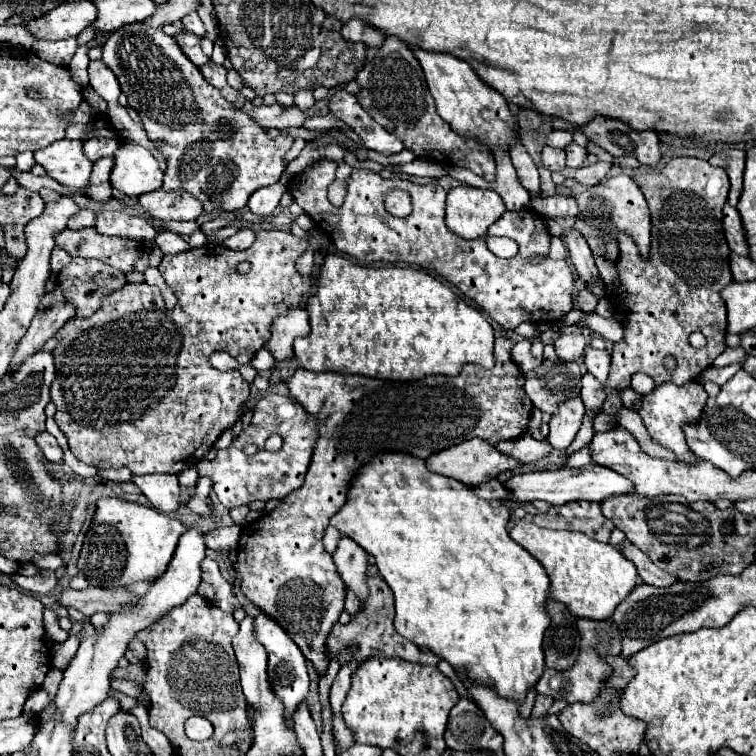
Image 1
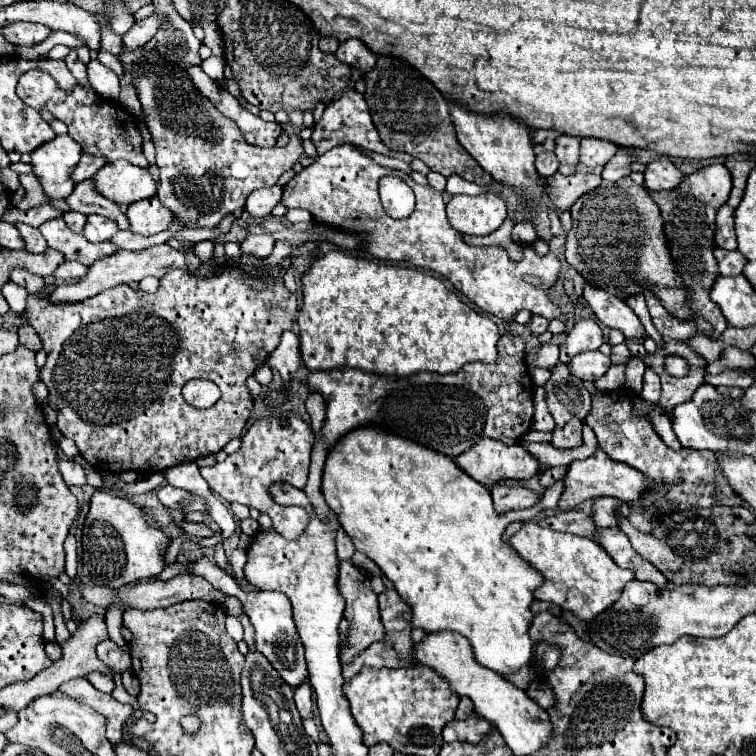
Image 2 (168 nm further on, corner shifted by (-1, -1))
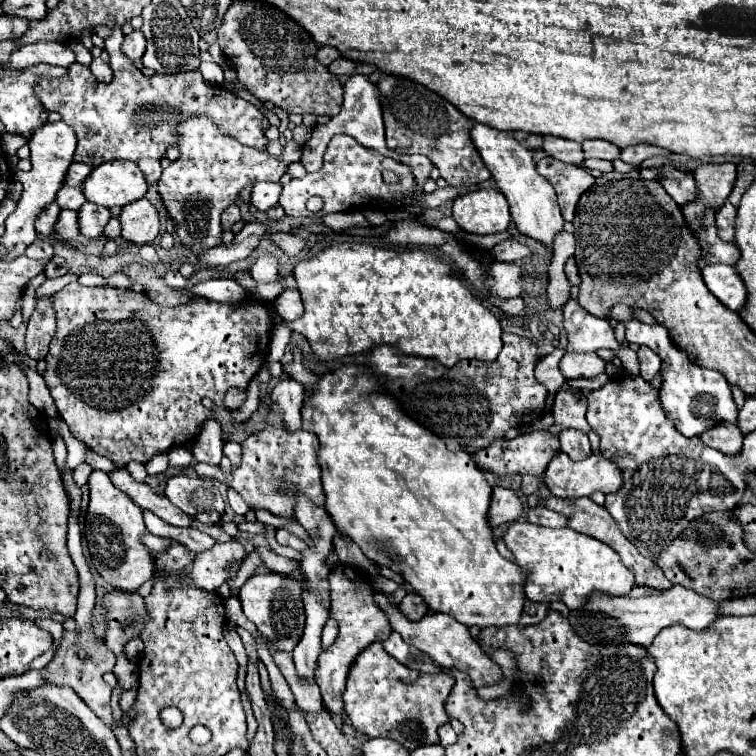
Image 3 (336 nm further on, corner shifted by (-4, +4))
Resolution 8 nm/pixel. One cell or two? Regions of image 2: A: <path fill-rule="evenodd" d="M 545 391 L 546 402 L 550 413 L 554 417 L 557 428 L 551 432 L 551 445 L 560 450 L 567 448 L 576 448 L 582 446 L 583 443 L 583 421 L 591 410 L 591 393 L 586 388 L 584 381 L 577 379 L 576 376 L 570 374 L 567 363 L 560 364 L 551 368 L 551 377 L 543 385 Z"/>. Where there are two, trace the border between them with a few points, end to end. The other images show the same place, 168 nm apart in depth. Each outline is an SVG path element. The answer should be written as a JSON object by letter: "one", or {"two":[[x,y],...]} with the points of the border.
{"A":{"two":[[582,421],[577,417],[572,417],[561,427],[557,427]]}}

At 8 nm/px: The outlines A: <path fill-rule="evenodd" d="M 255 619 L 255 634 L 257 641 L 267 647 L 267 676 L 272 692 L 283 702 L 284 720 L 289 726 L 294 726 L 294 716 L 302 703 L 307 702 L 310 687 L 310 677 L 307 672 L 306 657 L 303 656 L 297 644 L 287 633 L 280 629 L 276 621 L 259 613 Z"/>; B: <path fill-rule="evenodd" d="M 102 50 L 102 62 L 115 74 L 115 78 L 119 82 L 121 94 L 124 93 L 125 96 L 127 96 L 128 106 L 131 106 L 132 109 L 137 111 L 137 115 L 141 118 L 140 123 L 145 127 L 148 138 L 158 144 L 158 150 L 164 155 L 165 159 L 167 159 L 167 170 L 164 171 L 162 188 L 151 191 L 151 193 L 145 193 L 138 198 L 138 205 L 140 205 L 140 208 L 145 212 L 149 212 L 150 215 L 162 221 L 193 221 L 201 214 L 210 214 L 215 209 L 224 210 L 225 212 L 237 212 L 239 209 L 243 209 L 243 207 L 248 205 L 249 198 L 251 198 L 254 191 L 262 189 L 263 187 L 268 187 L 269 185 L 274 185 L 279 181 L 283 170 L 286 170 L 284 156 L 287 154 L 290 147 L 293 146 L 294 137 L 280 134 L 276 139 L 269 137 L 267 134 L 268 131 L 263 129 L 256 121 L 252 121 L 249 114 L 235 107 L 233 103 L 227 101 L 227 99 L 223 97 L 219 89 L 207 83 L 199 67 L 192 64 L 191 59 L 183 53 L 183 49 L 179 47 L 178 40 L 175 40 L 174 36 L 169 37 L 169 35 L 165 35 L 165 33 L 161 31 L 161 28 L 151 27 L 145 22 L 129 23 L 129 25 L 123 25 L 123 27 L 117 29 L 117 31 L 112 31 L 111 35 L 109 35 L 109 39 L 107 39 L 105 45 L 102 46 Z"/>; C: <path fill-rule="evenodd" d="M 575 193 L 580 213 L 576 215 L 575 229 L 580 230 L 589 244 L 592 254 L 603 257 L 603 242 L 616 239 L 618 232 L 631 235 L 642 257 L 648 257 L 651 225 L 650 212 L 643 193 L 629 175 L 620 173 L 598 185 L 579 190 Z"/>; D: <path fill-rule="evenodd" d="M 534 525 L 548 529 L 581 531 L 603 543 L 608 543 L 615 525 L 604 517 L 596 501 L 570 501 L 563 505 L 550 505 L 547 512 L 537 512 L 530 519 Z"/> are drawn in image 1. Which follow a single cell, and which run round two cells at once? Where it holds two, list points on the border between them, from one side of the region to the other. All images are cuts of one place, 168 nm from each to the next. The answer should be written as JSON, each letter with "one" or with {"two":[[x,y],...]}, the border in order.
{"A":"one","B":{"two":[[162,188],[166,190],[184,188],[199,201],[204,212]]},"C":"one","D":"one"}

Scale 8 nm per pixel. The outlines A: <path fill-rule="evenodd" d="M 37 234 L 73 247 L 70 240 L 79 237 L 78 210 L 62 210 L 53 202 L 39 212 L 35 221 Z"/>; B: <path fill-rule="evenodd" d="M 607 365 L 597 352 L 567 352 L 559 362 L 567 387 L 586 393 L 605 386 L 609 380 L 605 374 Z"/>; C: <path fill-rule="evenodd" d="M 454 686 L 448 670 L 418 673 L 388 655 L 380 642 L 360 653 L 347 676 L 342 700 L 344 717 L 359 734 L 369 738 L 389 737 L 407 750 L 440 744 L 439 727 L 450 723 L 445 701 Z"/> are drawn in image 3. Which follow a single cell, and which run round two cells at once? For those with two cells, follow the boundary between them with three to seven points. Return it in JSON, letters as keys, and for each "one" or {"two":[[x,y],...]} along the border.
{"A":{"two":[[62,210],[54,224],[54,230],[64,239],[69,240]]},"B":{"two":[[604,373],[601,372],[594,376],[565,381]]},"C":"one"}

